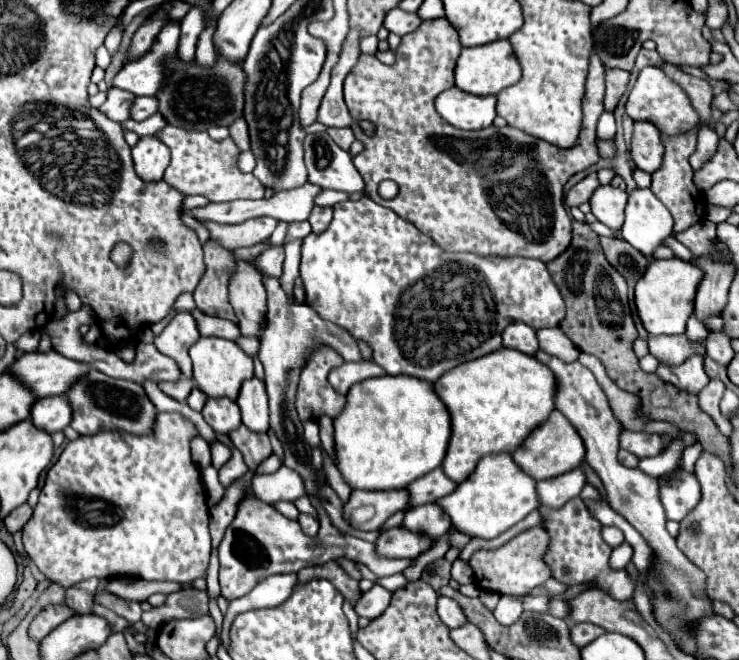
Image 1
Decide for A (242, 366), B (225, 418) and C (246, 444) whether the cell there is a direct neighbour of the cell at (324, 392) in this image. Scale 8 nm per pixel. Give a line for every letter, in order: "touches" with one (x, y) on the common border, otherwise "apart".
A: apart
B: apart
C: apart

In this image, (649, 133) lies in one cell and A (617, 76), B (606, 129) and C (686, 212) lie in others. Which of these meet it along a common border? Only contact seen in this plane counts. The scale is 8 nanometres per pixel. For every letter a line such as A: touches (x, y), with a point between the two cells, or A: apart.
A: apart
B: apart
C: touches (662, 155)

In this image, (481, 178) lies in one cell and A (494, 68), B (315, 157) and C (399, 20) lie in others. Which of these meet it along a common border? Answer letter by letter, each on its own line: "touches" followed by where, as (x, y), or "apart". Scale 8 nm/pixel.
A: touches (455, 65)
B: touches (359, 174)
C: touches (412, 31)

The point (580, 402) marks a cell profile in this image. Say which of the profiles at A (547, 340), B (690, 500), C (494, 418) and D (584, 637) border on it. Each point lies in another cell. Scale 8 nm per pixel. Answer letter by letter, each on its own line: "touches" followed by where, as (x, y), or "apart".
A: touches (557, 356)
B: touches (661, 500)
C: touches (552, 374)
D: apart

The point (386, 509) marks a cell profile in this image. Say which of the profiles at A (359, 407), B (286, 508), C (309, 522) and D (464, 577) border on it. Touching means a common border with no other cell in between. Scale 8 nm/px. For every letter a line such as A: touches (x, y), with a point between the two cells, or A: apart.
A: touches (378, 489)
B: apart
C: apart
D: apart

